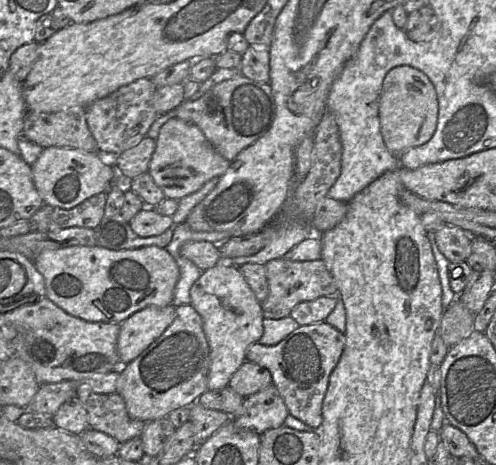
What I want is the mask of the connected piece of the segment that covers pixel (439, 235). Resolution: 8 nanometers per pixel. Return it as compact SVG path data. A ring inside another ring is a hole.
M445 224L434 236L439 251L449 262L466 261L471 253L472 236L457 226Z

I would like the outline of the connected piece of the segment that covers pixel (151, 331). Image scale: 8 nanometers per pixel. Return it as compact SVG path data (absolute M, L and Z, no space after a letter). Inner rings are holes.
M148 306L128 317L120 324L117 351L120 366L137 358L170 326L176 307Z

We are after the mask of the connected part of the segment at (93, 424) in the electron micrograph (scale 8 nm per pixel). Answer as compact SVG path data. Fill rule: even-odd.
M77 383L76 396L88 413L89 427L103 432L120 444L141 437L147 423L131 418L123 397L115 392L99 394L86 383Z

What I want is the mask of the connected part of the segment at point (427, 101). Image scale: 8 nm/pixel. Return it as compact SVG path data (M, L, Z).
M408 65L396 66L385 76L379 105L383 141L397 157L404 151L428 142L438 123L439 104L433 83L421 70Z

